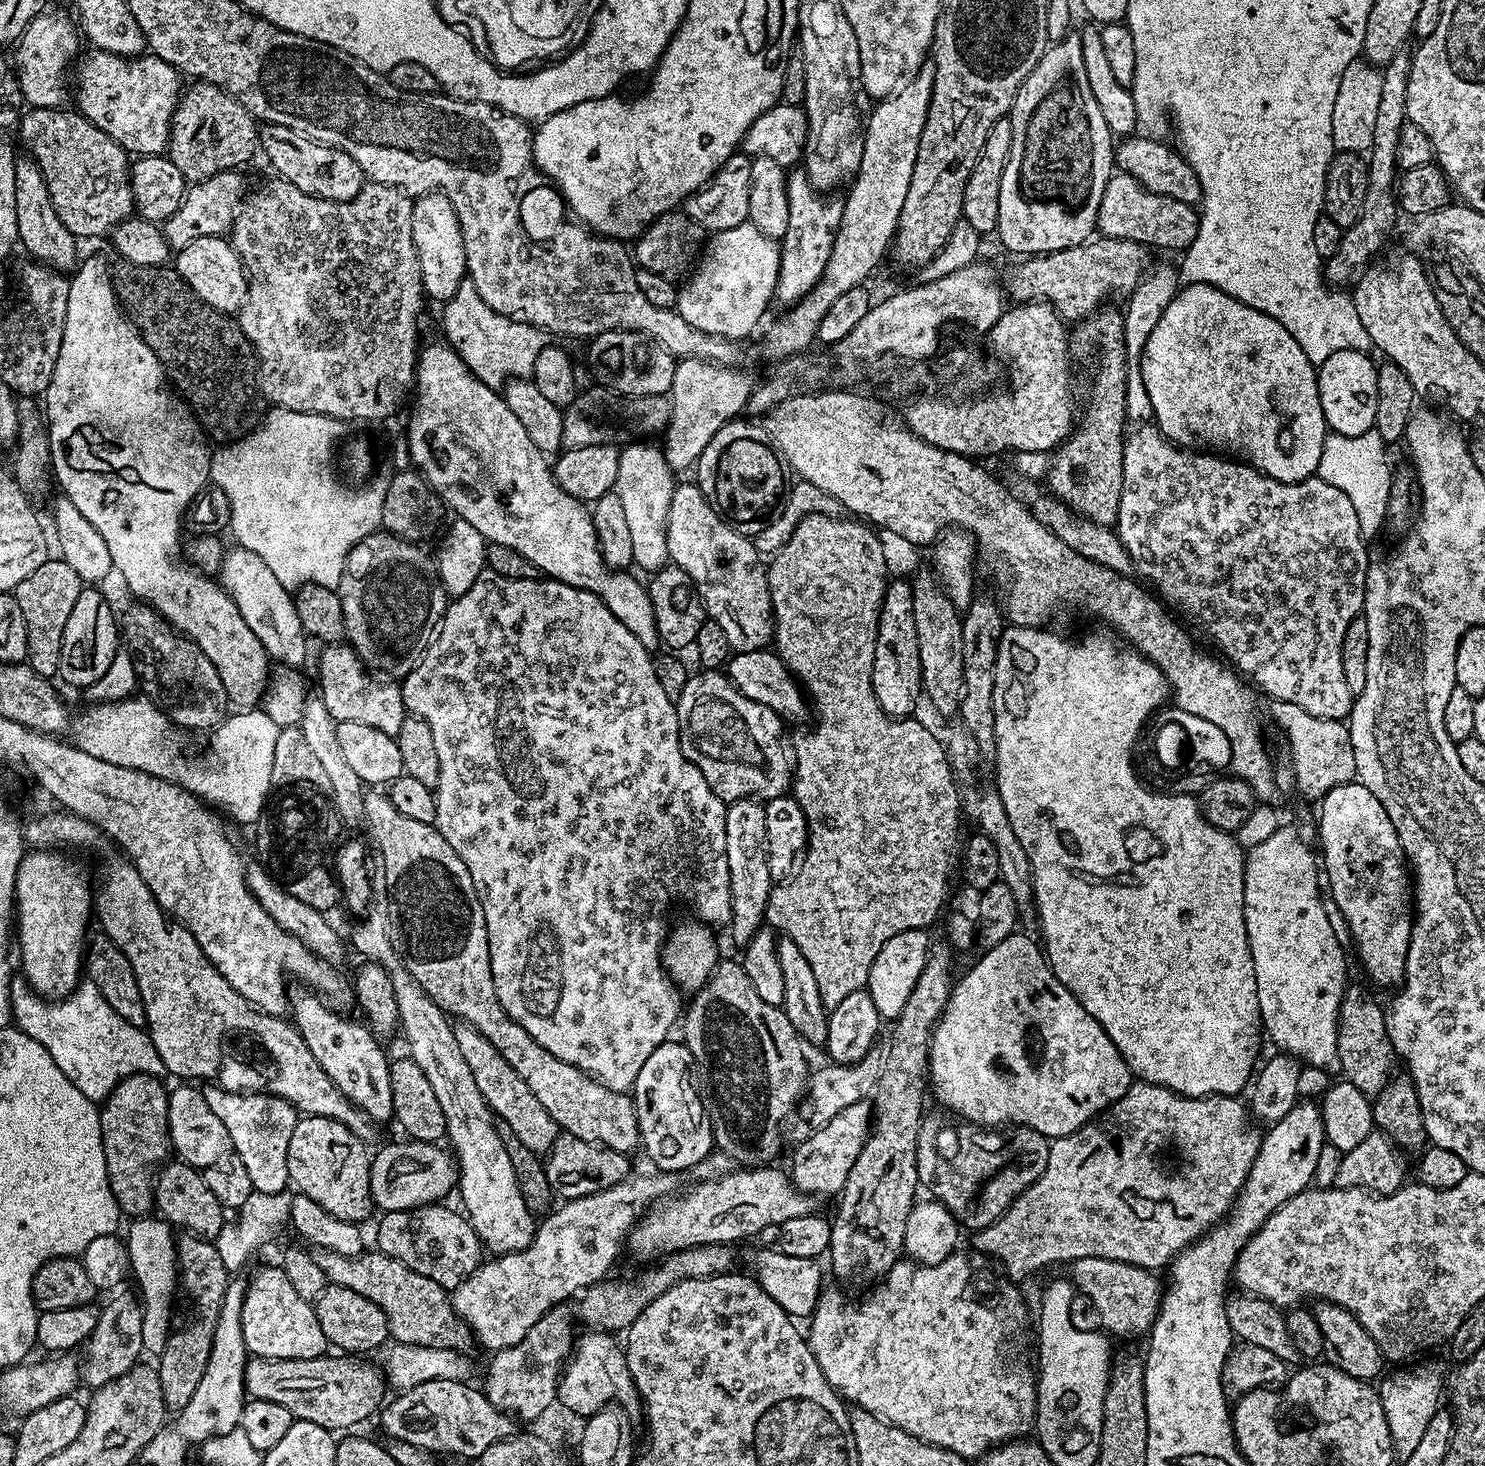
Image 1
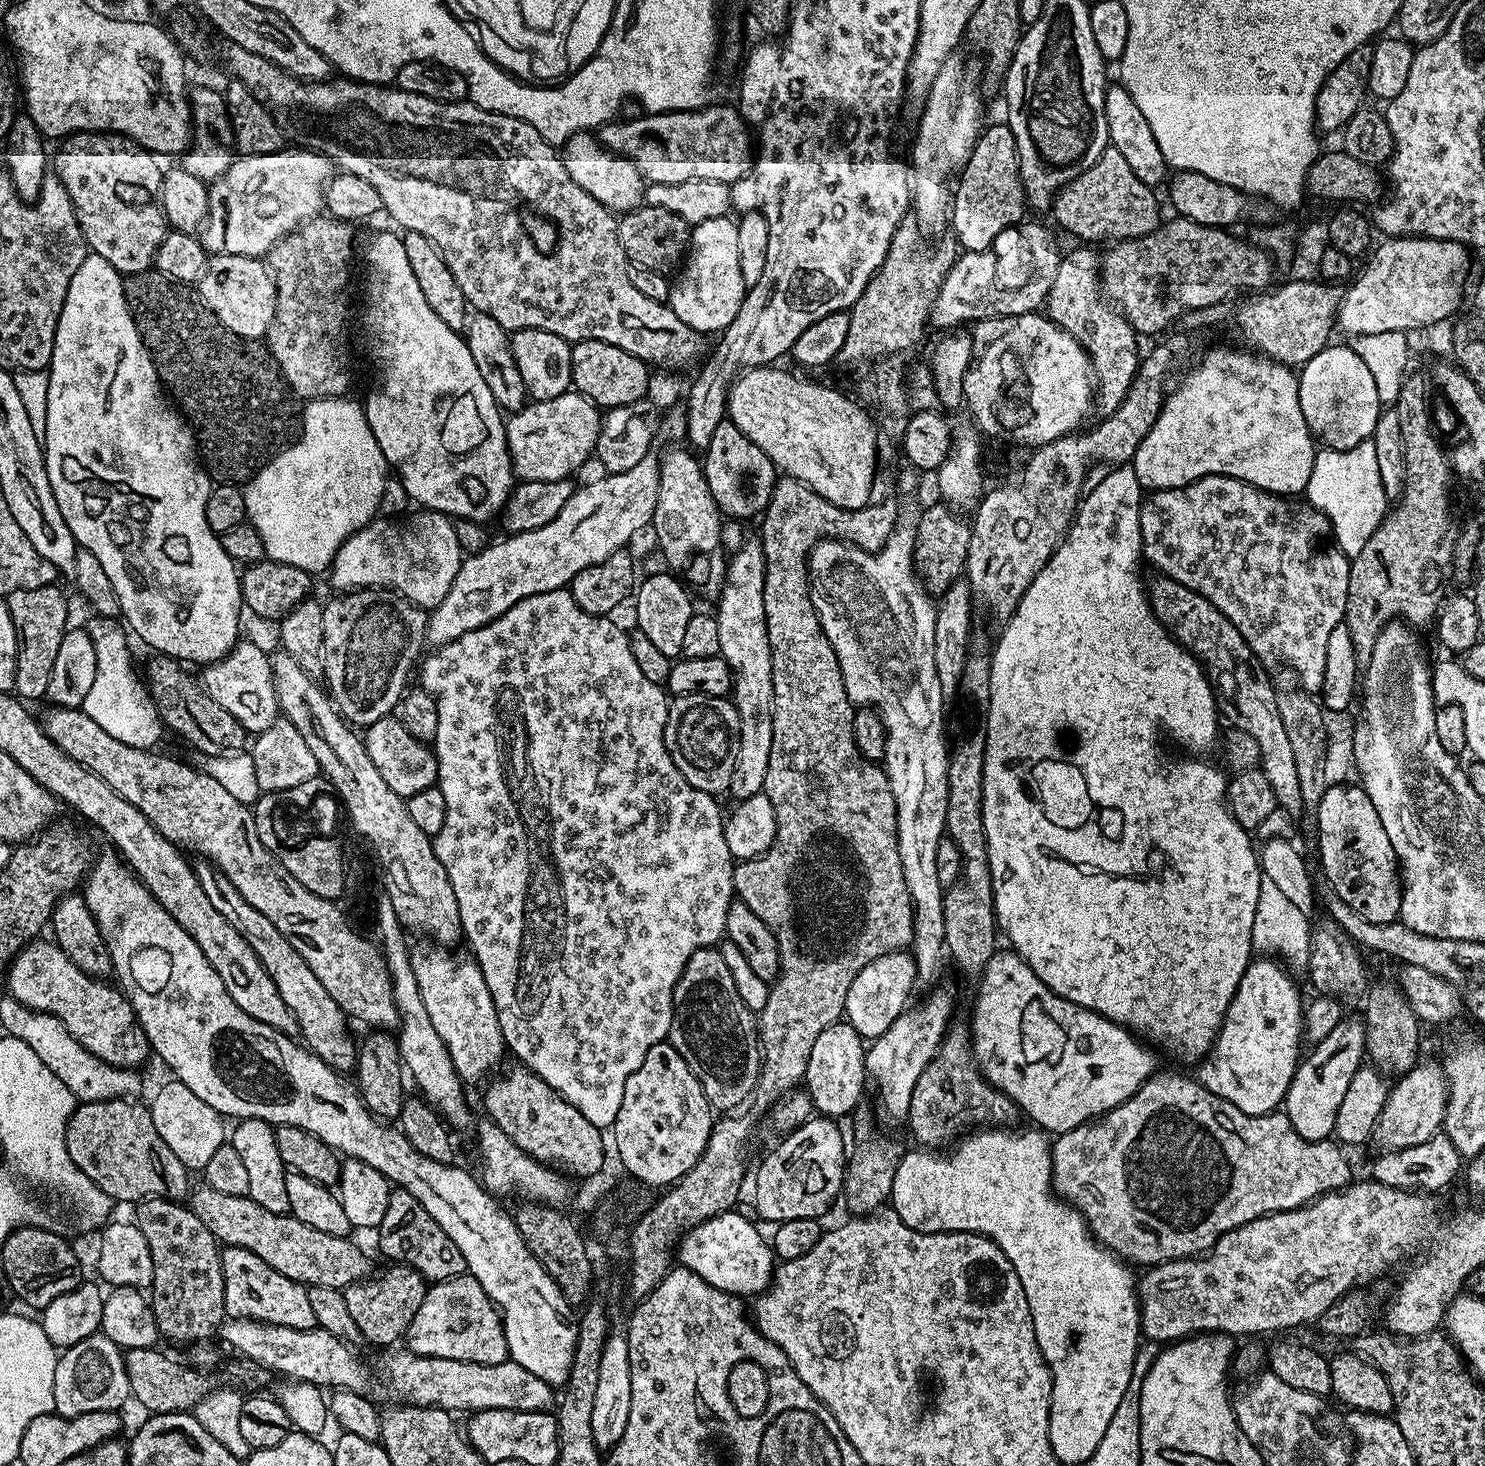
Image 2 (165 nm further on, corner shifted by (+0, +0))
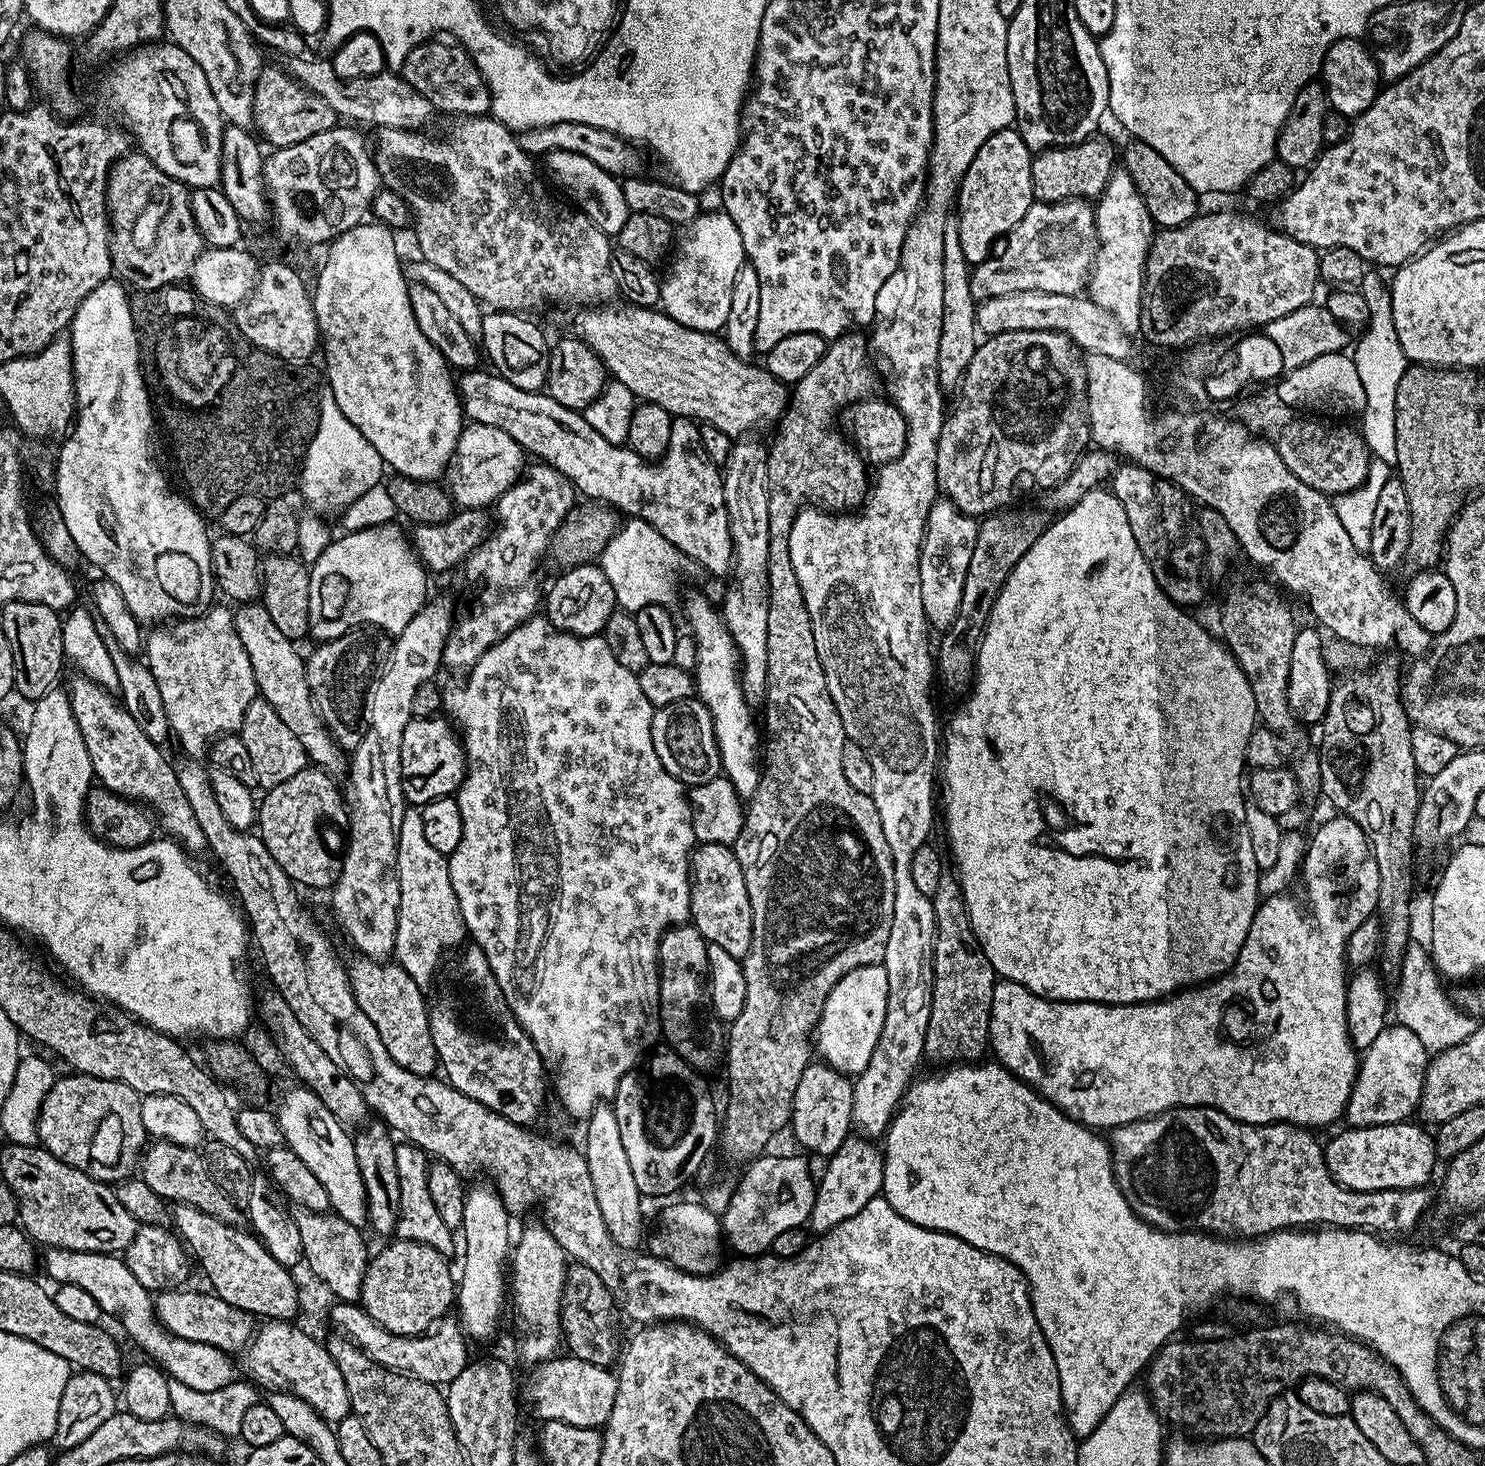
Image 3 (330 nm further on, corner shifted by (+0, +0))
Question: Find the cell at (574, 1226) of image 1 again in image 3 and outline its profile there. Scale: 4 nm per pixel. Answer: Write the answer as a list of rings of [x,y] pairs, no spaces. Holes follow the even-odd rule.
[[[336,1302],[331,1308],[330,1324],[337,1333],[343,1334],[355,1342],[374,1362],[395,1372],[403,1372],[406,1376],[413,1376],[427,1384],[446,1386],[470,1362],[468,1344],[464,1329],[455,1319],[445,1318],[435,1328],[422,1336],[395,1336],[390,1334],[370,1314],[366,1314],[359,1303]],[[336,1327],[336,1328],[334,1328]],[[468,1343],[468,1344],[467,1344]]]

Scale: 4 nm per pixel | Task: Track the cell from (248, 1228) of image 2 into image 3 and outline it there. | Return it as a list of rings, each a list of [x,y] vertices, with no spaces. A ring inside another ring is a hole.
[[[152,1140],[142,1153],[138,1176],[164,1201],[173,1205],[189,1204],[202,1210],[202,1214],[210,1214],[210,1218],[218,1218],[227,1224],[241,1223],[242,1212],[241,1209],[240,1212],[236,1209],[239,1208],[237,1201],[231,1200],[216,1185],[214,1178],[210,1178],[208,1167],[204,1165],[203,1155],[197,1149],[178,1146],[174,1142],[165,1140]]]

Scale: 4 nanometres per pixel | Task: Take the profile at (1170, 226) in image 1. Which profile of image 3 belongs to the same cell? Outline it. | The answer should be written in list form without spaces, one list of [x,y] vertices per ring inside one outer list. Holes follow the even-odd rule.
[[[1101,134],[1065,148],[1045,148],[1037,151],[1032,158],[1032,195],[1041,204],[1059,204],[1073,198],[1096,198],[1104,191],[1106,182],[1112,177],[1112,169],[1118,164],[1118,148]]]

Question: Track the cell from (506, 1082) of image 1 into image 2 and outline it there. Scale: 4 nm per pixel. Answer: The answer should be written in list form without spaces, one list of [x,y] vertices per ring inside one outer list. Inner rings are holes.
[[[428,947],[432,948],[411,949],[412,966],[422,1003],[449,1051],[457,1074],[465,1085],[471,1086],[478,1083],[487,1072],[495,1073],[501,1067],[500,1059],[506,1056],[498,1010],[494,1006],[490,986],[486,986],[486,978],[475,959],[459,960],[443,947]]]

